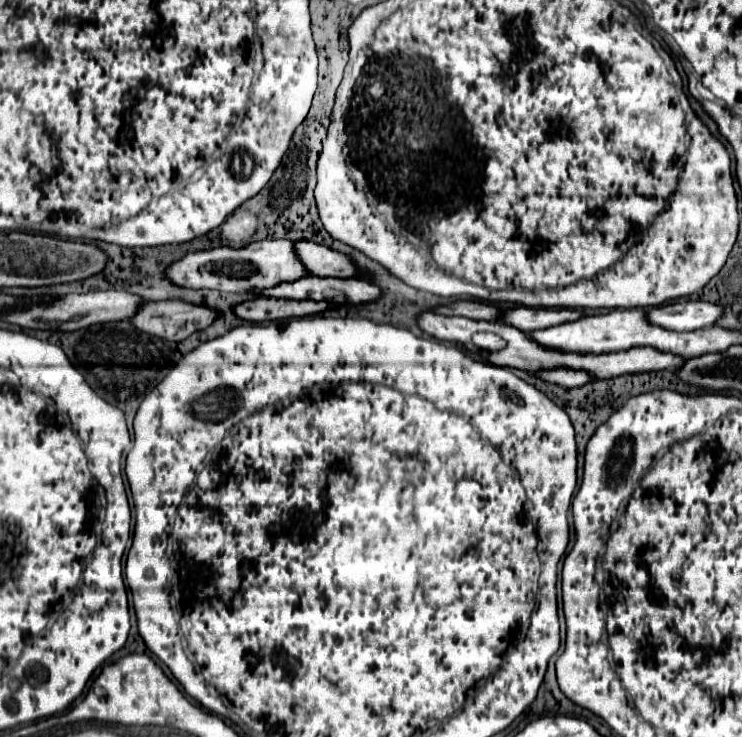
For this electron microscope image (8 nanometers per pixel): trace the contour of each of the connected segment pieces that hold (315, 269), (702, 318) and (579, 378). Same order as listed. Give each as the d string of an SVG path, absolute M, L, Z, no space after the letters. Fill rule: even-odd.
M296 242L296 254L316 276L332 276L332 278L354 278L362 276L360 268L348 260L346 254L340 254L324 244L316 242Z
M686 300L686 302L674 302L660 308L654 308L648 312L648 318L656 324L662 324L662 328L674 328L674 330L696 330L706 328L718 322L724 314L724 306L712 304L706 300Z
M556 368L556 370L544 370L544 372L536 372L538 378L560 384L564 388L576 388L576 386L584 386L588 382L592 382L592 378L582 372L582 370L568 370L568 368Z

